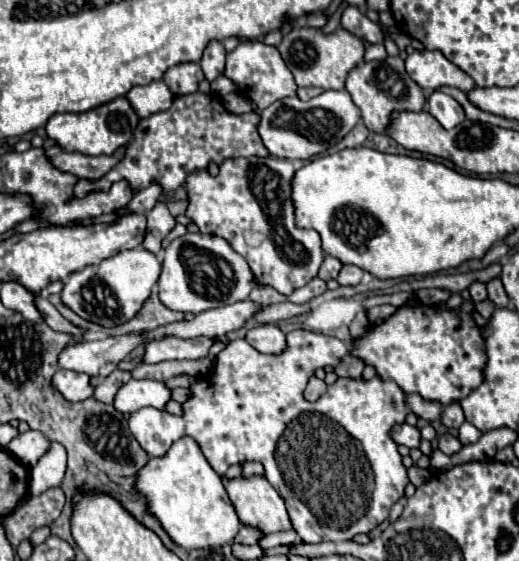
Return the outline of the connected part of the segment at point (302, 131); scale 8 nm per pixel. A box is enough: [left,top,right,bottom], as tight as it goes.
[259,91,361,159]

